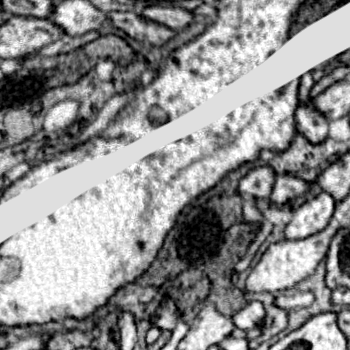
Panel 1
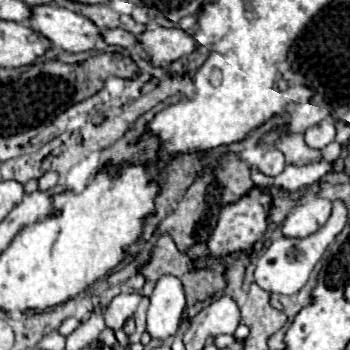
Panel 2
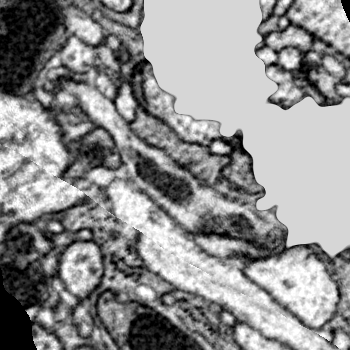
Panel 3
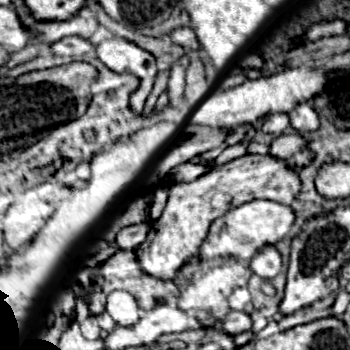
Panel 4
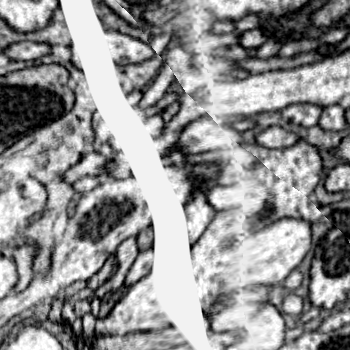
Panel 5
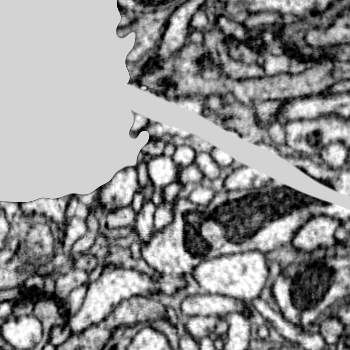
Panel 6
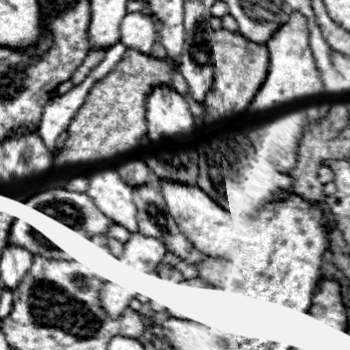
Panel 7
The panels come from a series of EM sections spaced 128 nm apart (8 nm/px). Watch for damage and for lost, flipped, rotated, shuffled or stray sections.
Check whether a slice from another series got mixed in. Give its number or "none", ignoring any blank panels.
7

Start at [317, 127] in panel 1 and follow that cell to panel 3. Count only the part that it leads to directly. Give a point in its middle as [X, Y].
[76, 55]

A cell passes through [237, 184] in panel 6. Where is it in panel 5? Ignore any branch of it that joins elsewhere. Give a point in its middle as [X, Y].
[275, 137]

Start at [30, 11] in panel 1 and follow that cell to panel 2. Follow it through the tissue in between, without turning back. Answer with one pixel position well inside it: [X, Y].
[0, 6]

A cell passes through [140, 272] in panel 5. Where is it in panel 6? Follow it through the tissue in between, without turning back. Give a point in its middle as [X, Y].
[144, 220]

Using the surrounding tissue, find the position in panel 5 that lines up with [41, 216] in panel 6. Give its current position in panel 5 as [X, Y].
[39, 251]

